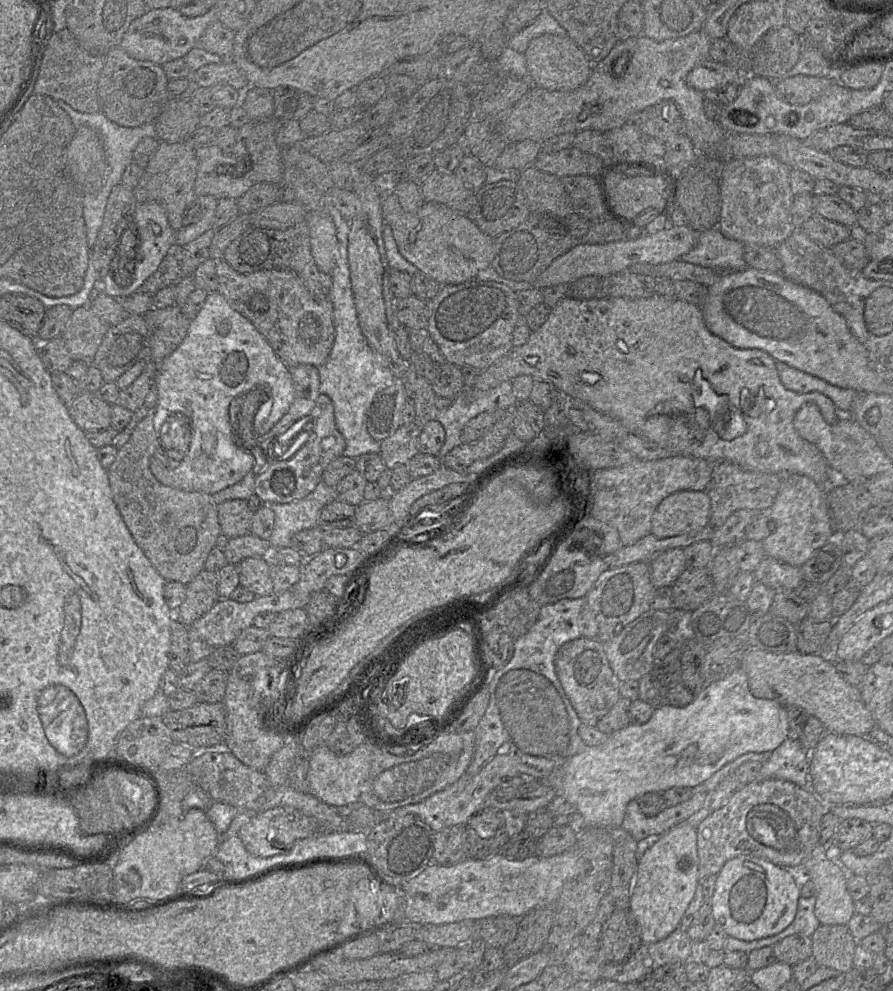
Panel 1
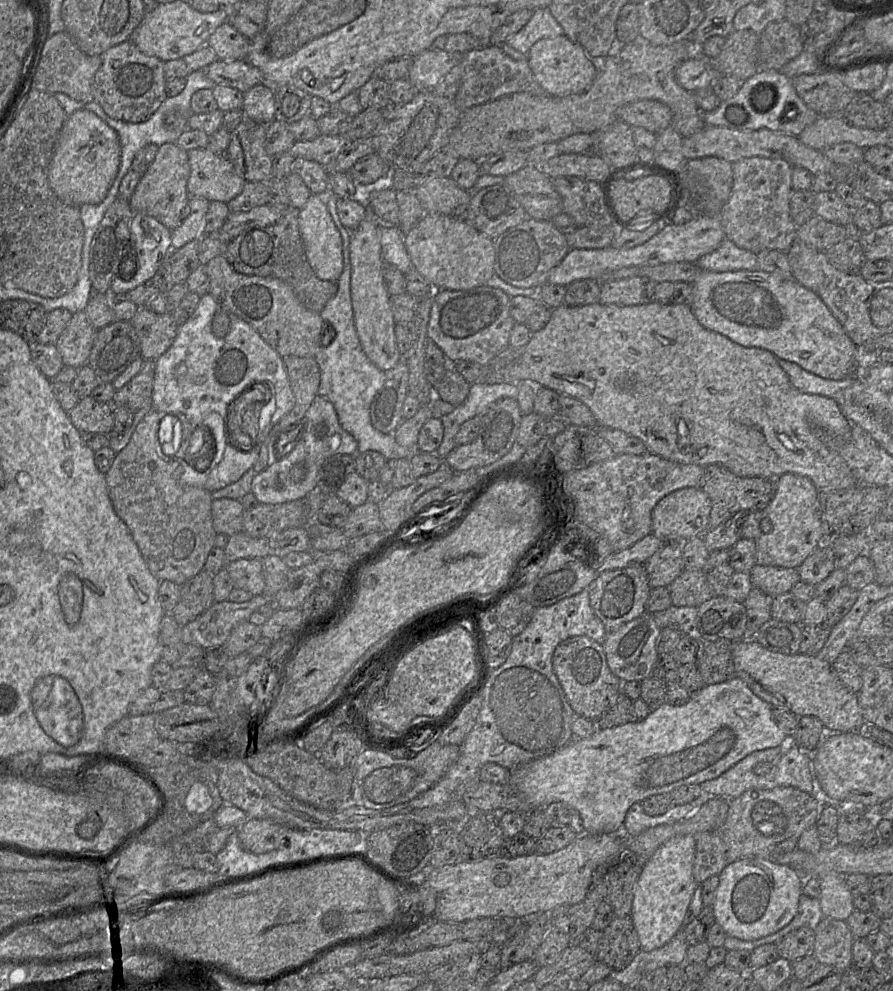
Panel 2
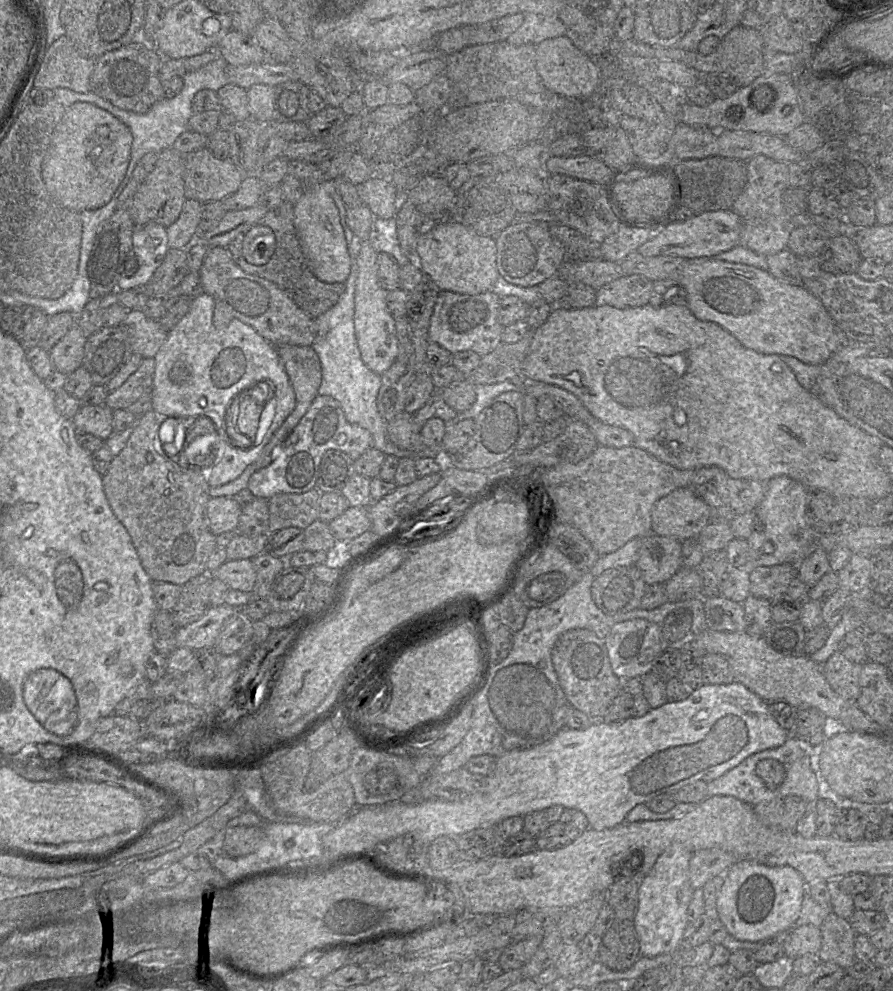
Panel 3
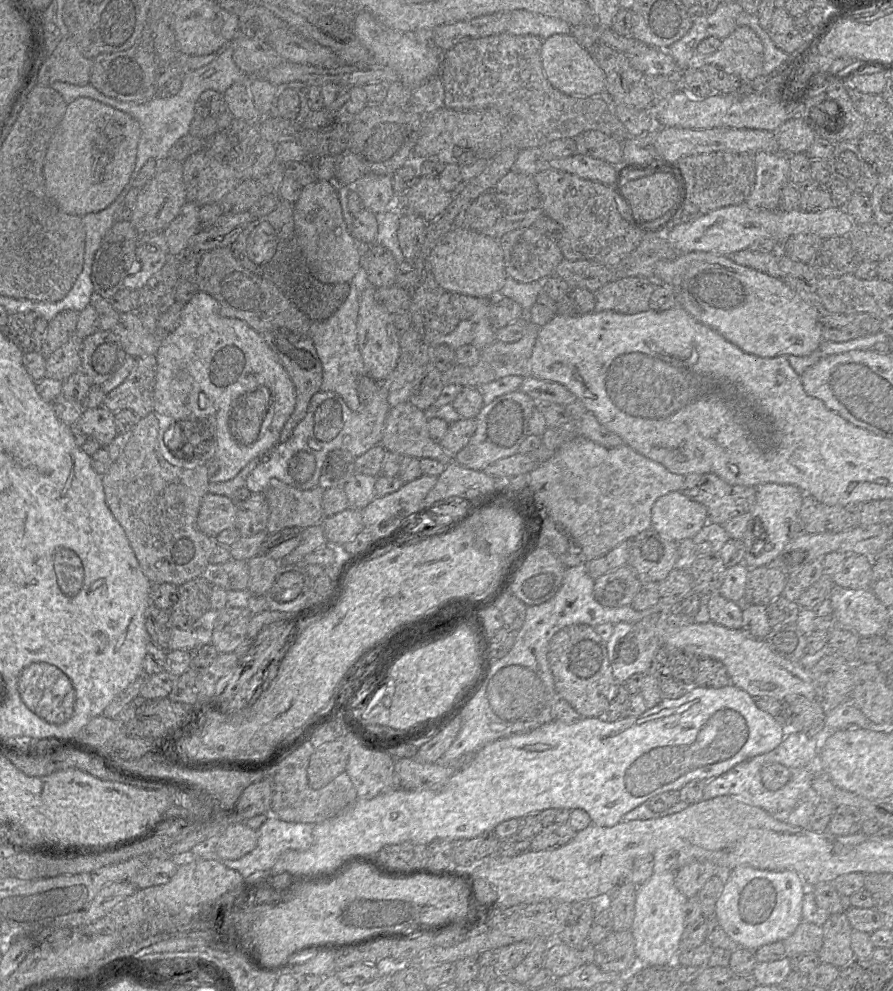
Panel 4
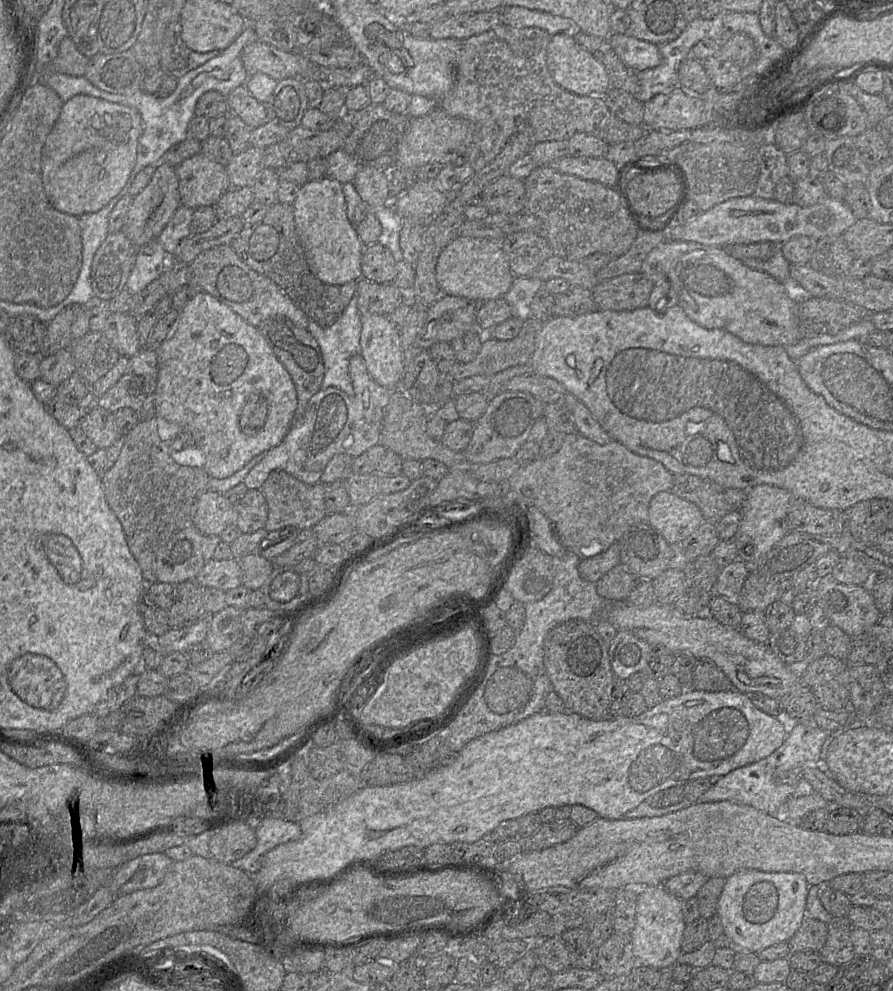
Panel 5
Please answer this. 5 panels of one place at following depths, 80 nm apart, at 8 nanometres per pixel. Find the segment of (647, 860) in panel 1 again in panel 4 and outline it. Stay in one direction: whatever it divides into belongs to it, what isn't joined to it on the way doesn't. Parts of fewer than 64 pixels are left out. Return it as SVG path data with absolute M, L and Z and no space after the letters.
M676 871L653 874L637 888L635 916L631 931L635 939L635 951L641 965L676 964L679 943L686 927L685 905L688 898L675 886Z

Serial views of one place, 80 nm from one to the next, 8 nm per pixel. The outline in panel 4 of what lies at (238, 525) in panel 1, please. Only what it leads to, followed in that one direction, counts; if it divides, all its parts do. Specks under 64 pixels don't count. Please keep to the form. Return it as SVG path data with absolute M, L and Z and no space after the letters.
M208 492L202 499L198 517L198 529L210 537L236 527L237 506L230 497Z

